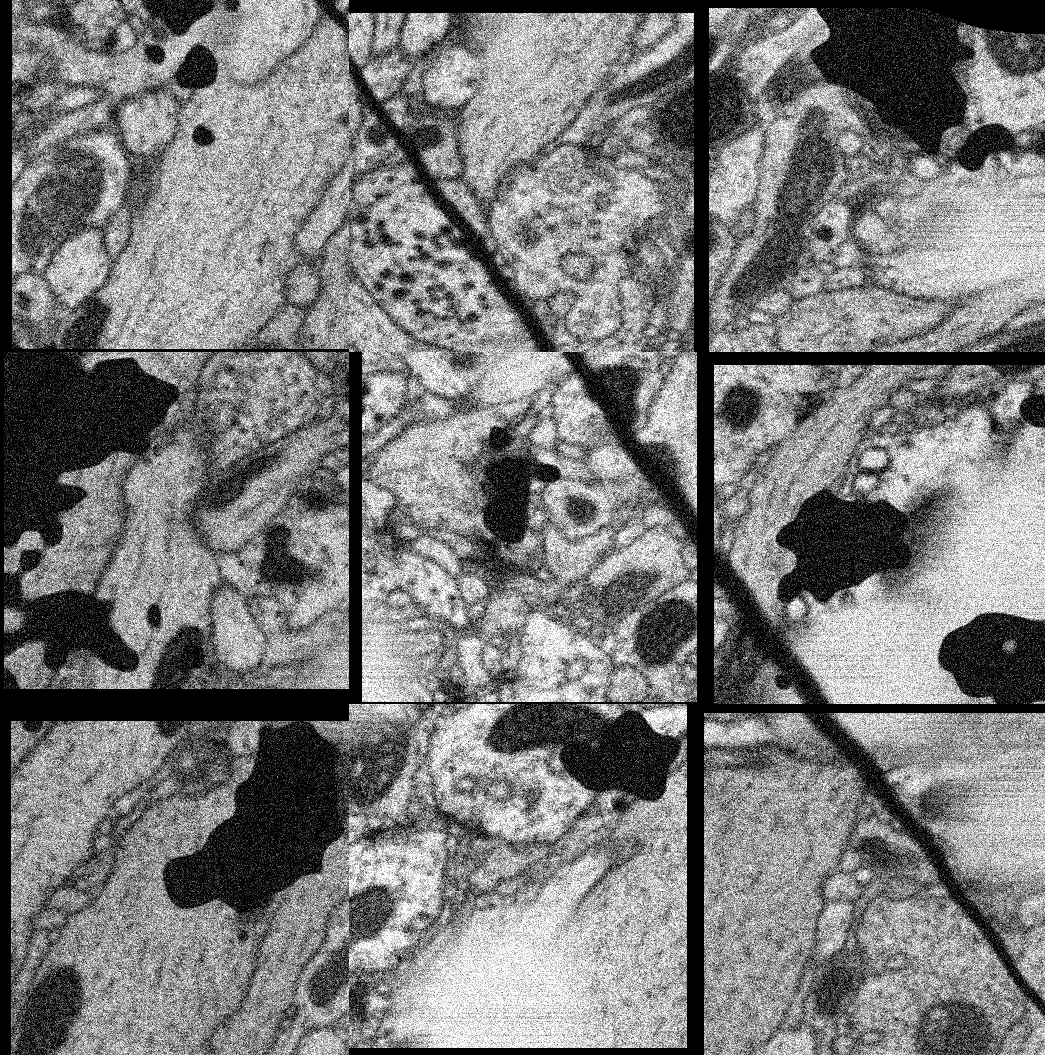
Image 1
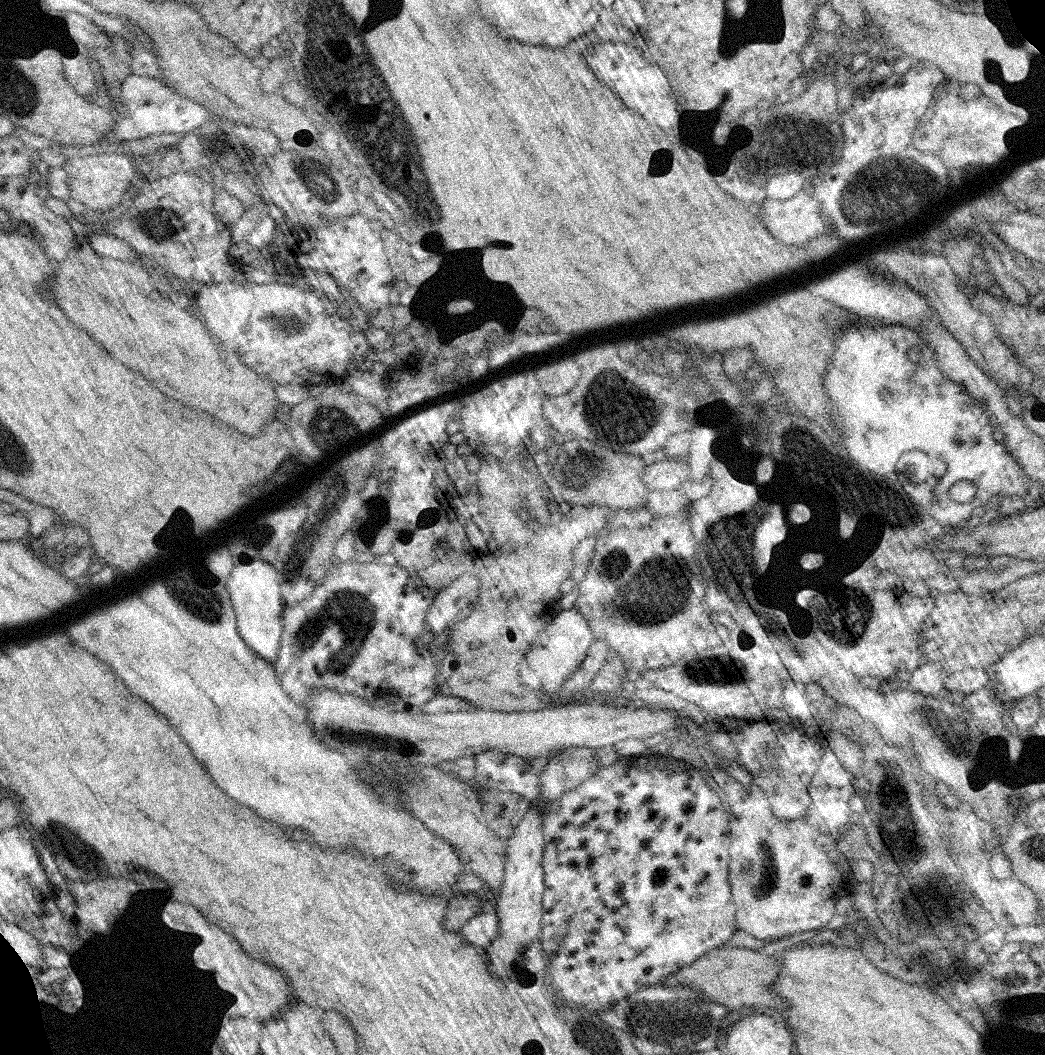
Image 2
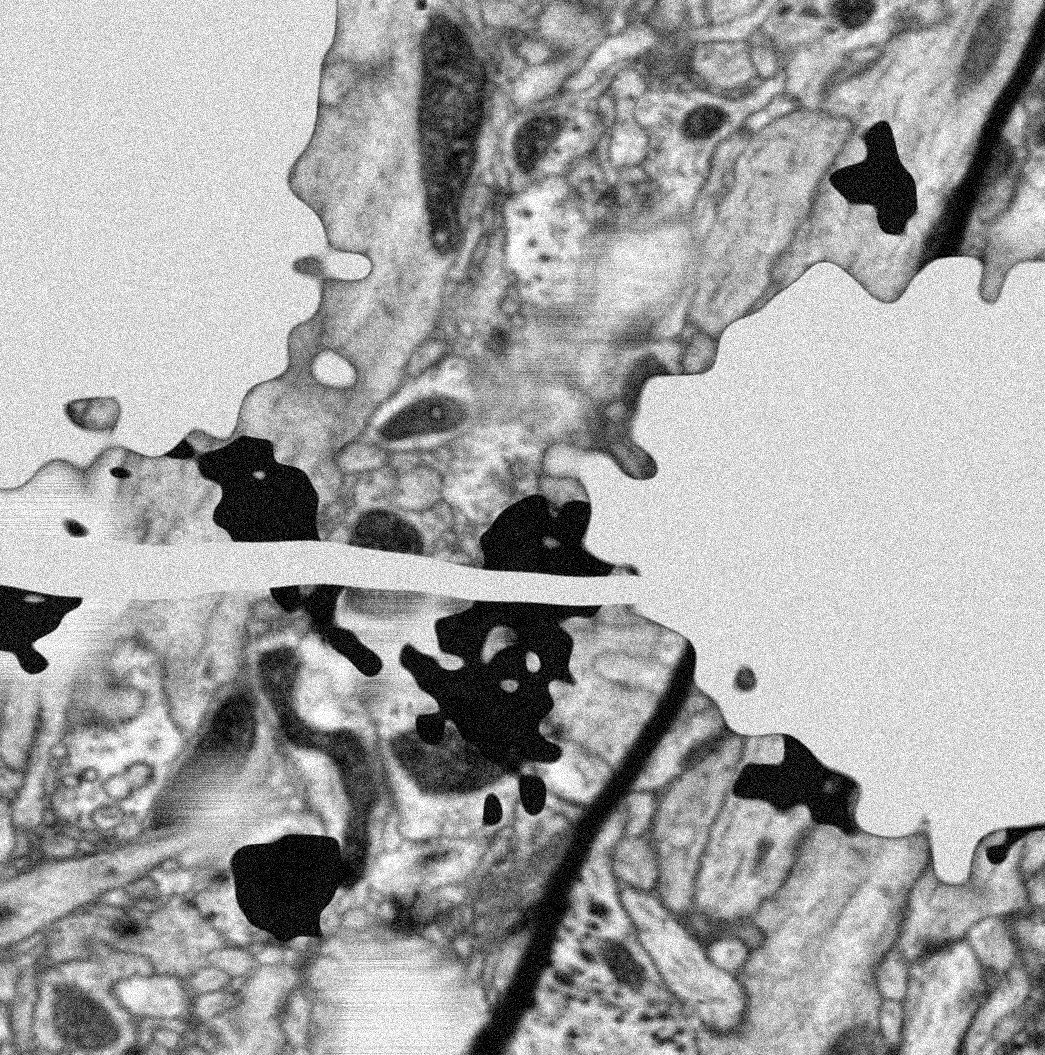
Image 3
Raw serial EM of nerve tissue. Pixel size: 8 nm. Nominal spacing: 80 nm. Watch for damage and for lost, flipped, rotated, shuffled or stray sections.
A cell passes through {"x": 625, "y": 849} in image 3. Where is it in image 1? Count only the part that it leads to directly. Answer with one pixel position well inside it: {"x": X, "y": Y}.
{"x": 367, "y": 354}

